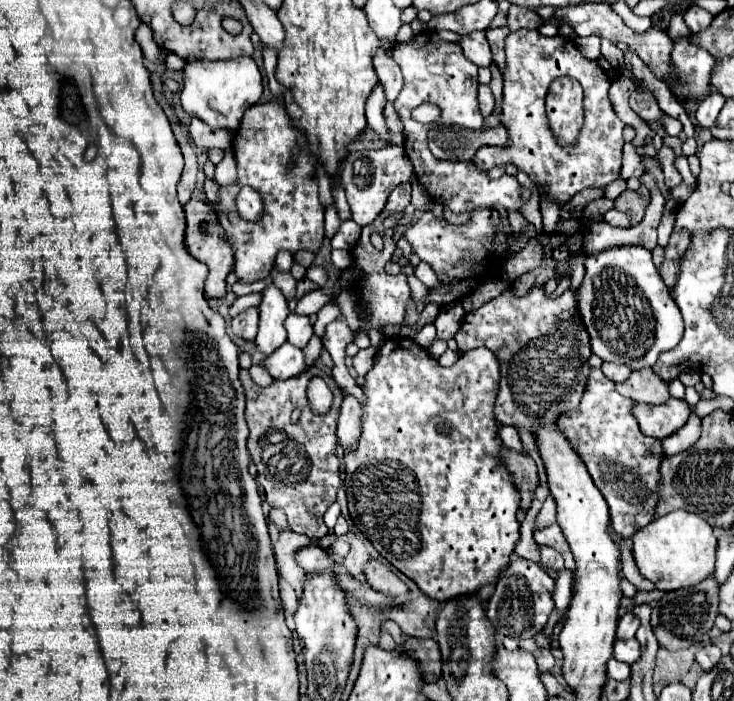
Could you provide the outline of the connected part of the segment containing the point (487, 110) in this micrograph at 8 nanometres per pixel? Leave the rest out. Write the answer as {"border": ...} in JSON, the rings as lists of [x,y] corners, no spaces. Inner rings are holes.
{"border":[[[488,85],[478,87],[478,107],[480,107],[480,115],[484,119],[488,119],[492,115],[492,111],[494,111],[494,95],[492,95]]]}

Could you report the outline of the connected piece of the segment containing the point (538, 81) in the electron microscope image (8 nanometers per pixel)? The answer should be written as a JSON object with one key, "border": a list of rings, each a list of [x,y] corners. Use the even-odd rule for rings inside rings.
{"border":[[[518,29],[512,31],[506,39],[506,67],[502,71],[504,75],[504,99],[502,99],[502,113],[500,113],[500,123],[506,127],[508,131],[508,145],[506,147],[482,147],[476,155],[474,155],[474,165],[482,171],[488,171],[496,165],[516,165],[520,171],[524,171],[530,181],[550,199],[556,203],[568,203],[578,191],[582,191],[584,187],[606,187],[608,183],[612,183],[614,179],[620,177],[620,167],[622,167],[622,129],[626,127],[618,115],[612,109],[612,103],[608,99],[608,89],[610,89],[610,79],[604,75],[604,71],[598,67],[596,61],[586,59],[576,45],[570,39],[564,39],[562,35],[554,35],[554,37],[544,37],[538,31],[530,31],[530,29]],[[558,77],[572,77],[576,79],[582,89],[584,89],[584,125],[582,131],[576,139],[574,145],[562,145],[550,125],[548,125],[548,117],[546,117],[546,109],[544,109],[544,97],[548,91],[548,85],[552,83],[552,79]]]}

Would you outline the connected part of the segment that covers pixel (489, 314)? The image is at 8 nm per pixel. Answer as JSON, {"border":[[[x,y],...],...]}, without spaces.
{"border":[[[544,287],[528,291],[524,297],[516,297],[514,291],[504,291],[500,297],[492,299],[484,307],[466,313],[460,331],[456,333],[456,343],[462,351],[486,347],[490,349],[500,363],[500,389],[496,395],[494,417],[500,425],[518,425],[528,431],[536,431],[540,425],[554,423],[562,411],[574,409],[580,403],[580,397],[586,389],[588,379],[588,357],[592,355],[590,337],[582,319],[578,319],[578,307],[574,303],[574,289],[568,289],[562,297],[552,299],[546,295]]]}

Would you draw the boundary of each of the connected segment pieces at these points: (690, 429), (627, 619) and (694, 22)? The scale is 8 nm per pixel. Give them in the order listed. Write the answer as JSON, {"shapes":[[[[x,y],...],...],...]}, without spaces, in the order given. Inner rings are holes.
{"shapes":[[[[692,413],[684,427],[661,441],[665,457],[688,450],[699,439],[700,434],[701,419]]],[[[626,613],[626,615],[620,617],[620,621],[618,621],[616,637],[620,637],[620,639],[630,639],[630,637],[636,635],[638,627],[640,627],[640,619],[638,619],[636,615],[632,615],[632,613]]],[[[692,5],[692,7],[684,13],[684,21],[686,21],[686,25],[690,27],[692,33],[698,33],[698,31],[706,29],[712,19],[714,19],[714,17],[712,17],[708,11],[704,11],[704,9],[696,7],[696,5]]]]}

